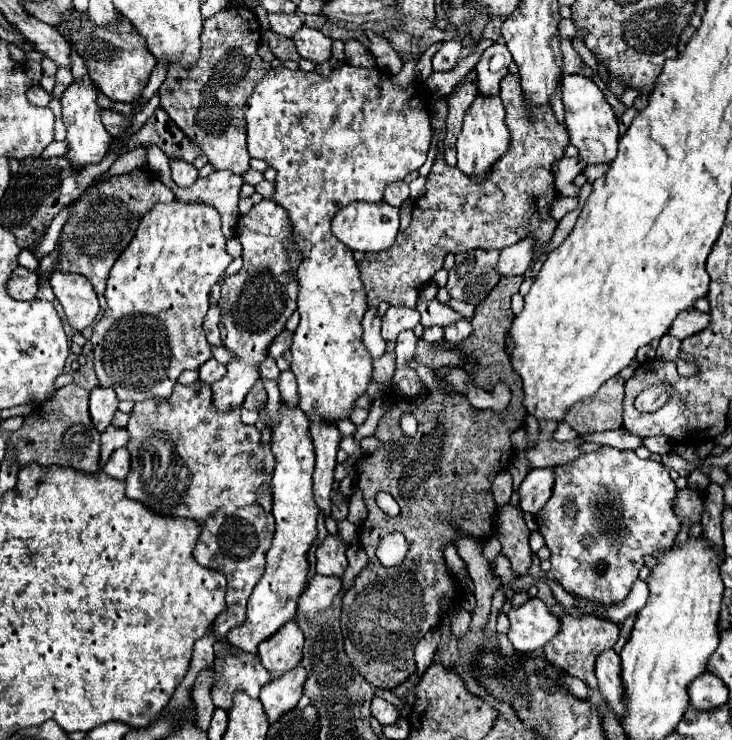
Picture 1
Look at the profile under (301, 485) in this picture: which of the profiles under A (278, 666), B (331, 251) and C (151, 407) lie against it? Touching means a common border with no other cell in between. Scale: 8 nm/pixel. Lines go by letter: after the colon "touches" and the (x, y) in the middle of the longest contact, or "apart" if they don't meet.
A: touches (272, 635)
B: touches (304, 413)
C: touches (257, 582)

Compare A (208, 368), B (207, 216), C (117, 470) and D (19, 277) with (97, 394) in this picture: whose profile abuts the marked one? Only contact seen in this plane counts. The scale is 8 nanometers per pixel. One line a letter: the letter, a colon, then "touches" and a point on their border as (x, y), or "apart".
A: apart
B: touches (112, 388)
C: apart
D: apart

